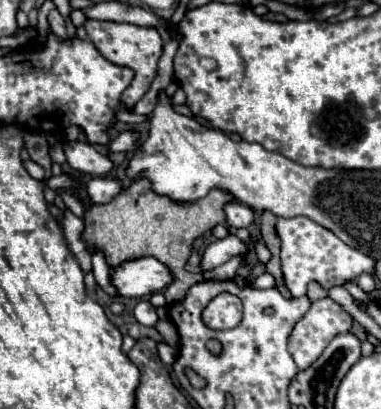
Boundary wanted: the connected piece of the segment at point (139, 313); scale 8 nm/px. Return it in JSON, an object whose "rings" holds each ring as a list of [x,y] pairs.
{"rings":[[[148,299],[138,301],[138,305],[134,307],[134,317],[142,325],[156,325],[156,321],[158,321],[156,307],[152,307],[152,303]]]}

